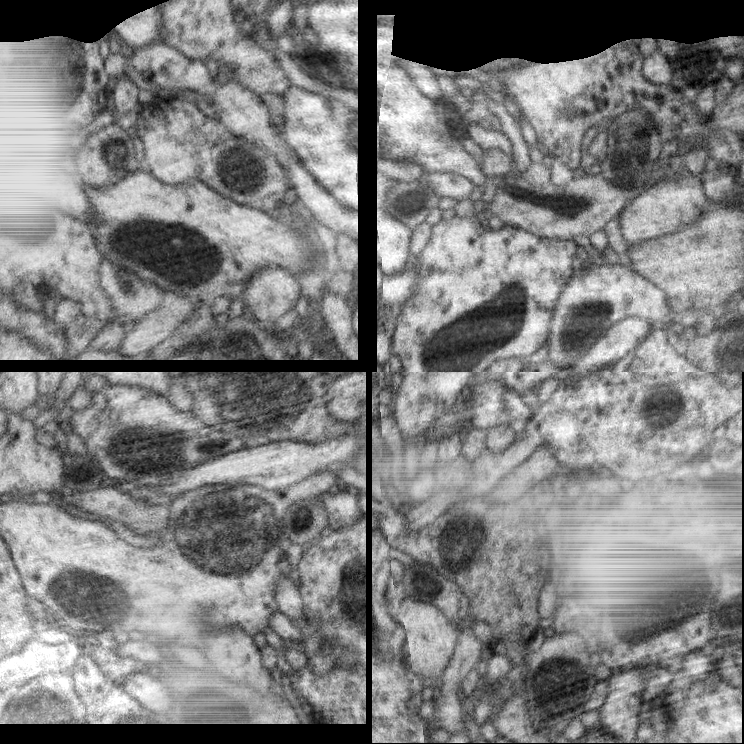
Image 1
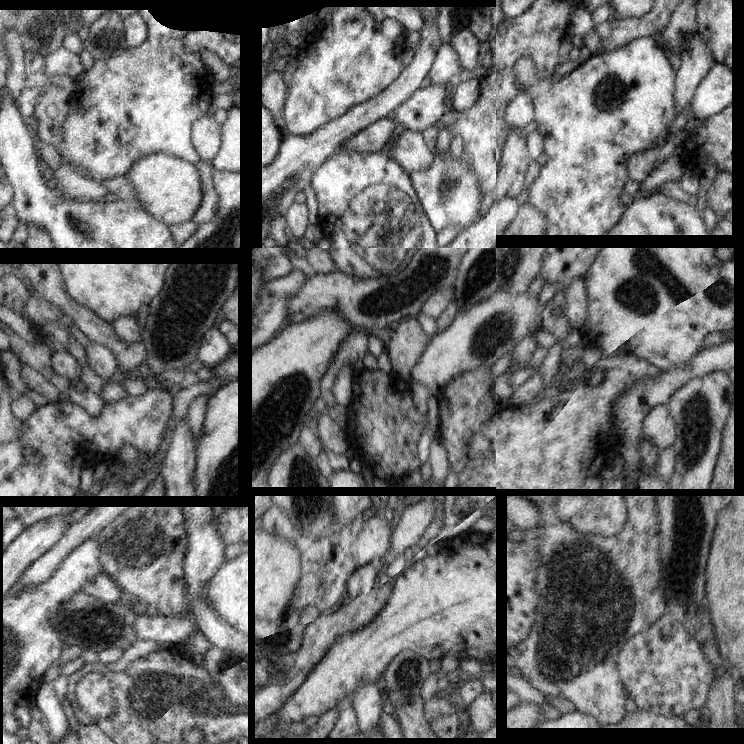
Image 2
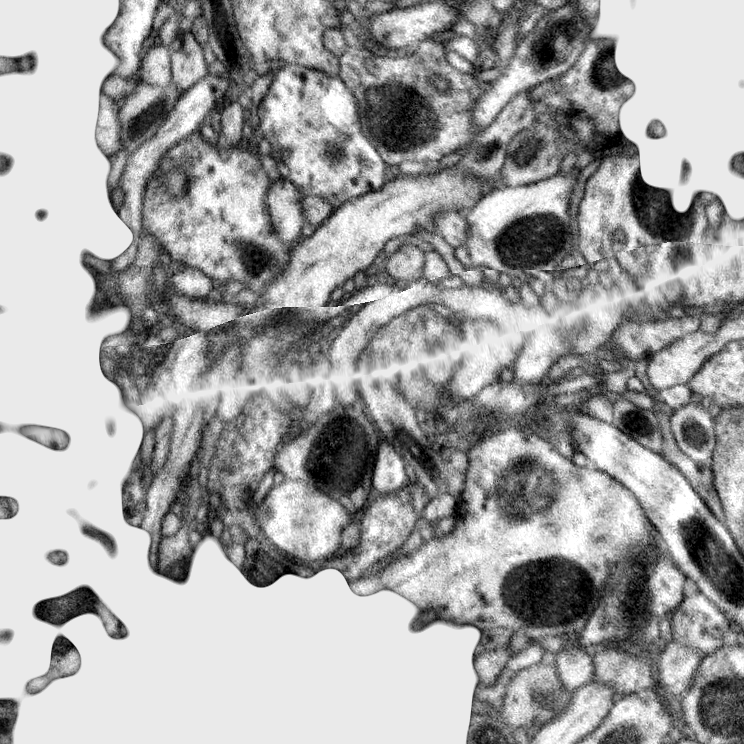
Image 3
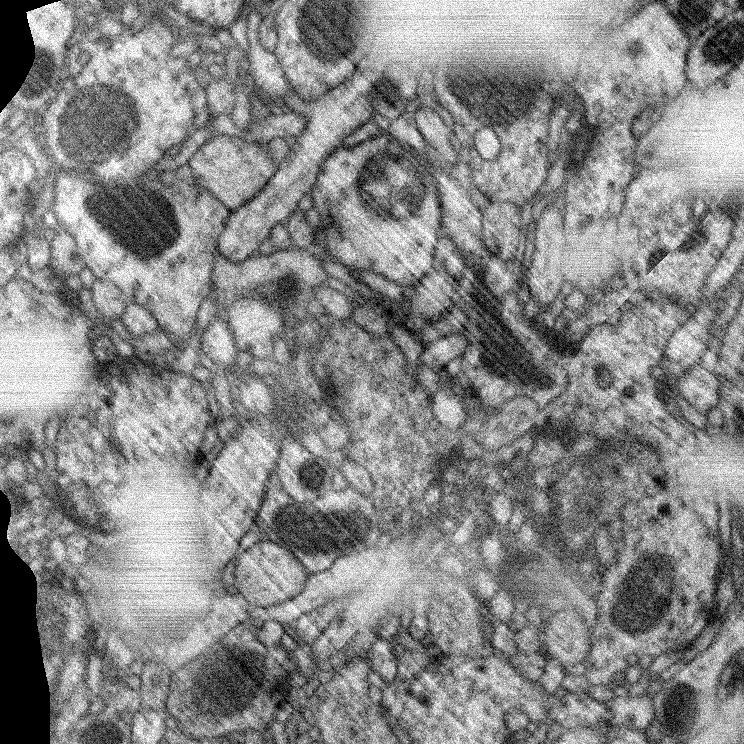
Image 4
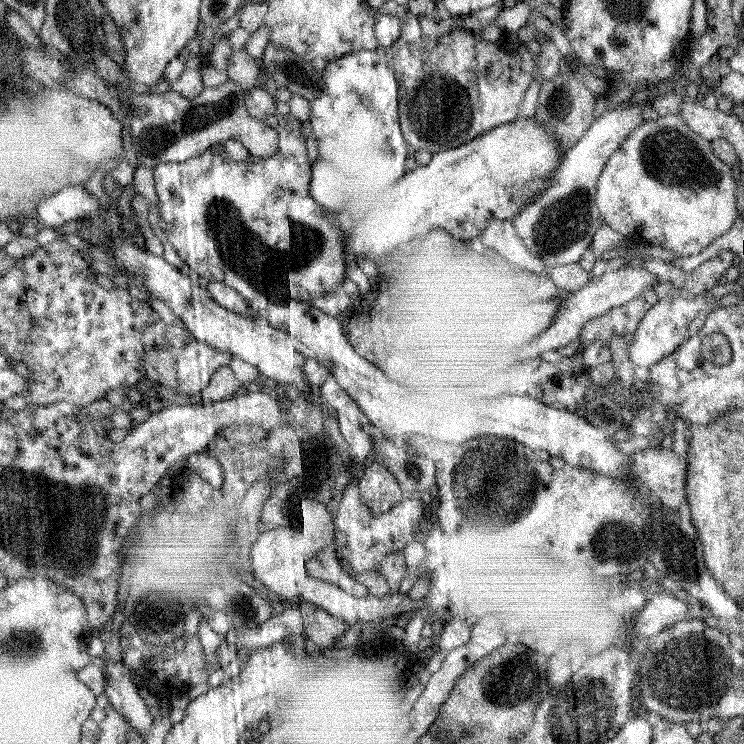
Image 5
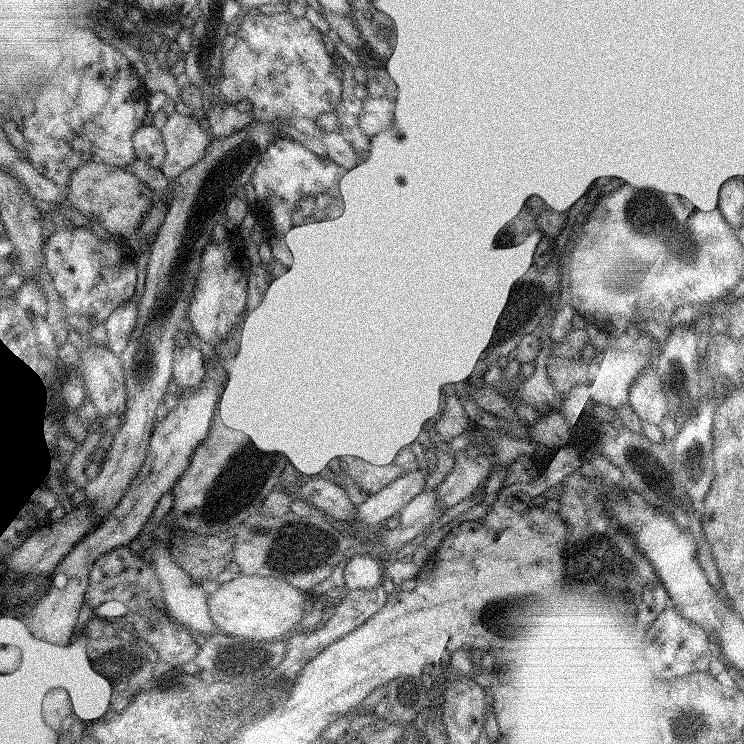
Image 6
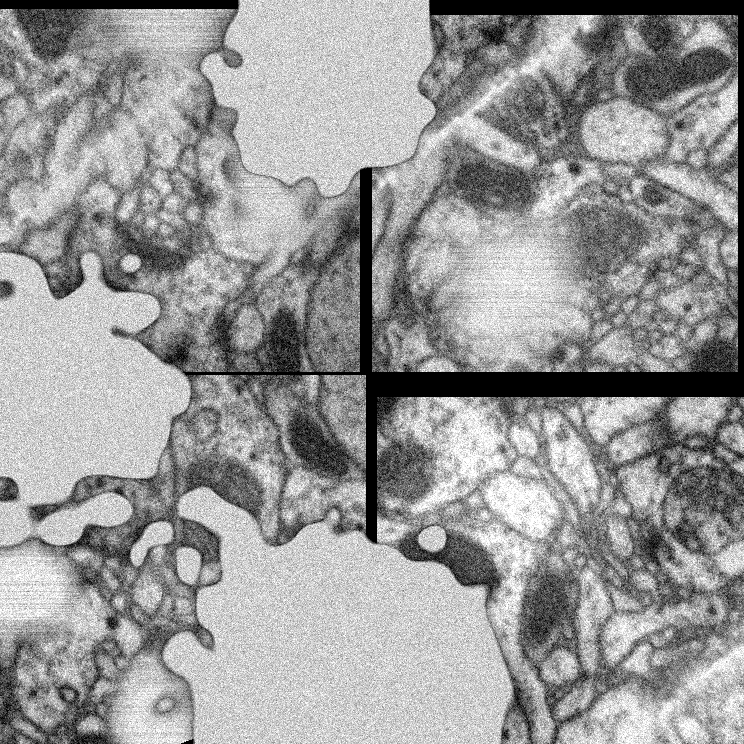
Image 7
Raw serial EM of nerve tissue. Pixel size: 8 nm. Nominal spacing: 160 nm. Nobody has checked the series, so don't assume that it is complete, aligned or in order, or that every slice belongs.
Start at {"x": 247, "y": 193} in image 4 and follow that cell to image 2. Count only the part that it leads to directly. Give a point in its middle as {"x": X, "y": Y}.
{"x": 173, "y": 188}

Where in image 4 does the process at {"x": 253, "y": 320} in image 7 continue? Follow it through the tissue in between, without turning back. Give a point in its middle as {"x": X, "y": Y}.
{"x": 699, "y": 388}

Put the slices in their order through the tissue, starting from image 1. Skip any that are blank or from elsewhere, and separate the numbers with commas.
1, 5, 3, 6, 2, 7, 4

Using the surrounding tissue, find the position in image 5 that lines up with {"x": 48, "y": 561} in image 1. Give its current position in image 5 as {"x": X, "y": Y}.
{"x": 652, "y": 500}

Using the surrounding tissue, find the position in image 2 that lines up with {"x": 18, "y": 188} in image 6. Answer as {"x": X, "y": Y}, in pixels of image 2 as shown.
{"x": 58, "y": 161}

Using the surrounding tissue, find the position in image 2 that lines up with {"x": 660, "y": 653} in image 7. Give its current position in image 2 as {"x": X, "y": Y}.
{"x": 311, "y": 331}

